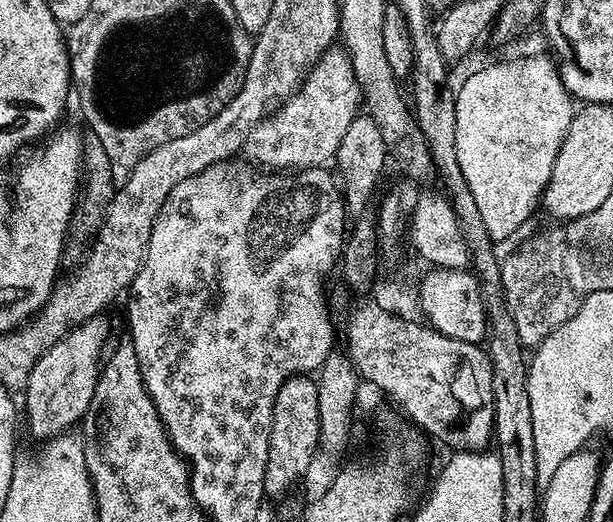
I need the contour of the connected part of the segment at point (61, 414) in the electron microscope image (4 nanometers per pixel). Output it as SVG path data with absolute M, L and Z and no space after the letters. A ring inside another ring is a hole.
M100 318L88 320L67 332L46 354L42 354L42 358L38 358L34 370L30 370L28 384L22 389L22 416L28 419L29 434L39 442L67 433L71 424L79 425L88 413L102 357L109 343L108 328L102 321Z

